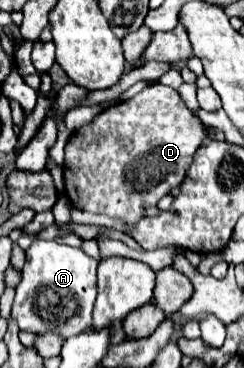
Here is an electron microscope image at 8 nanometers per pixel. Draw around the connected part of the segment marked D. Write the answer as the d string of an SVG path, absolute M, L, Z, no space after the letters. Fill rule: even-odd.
M161 83L151 85L137 93L135 97L121 101L115 107L99 113L89 125L77 129L67 145L65 145L65 163L63 163L63 179L65 179L65 195L73 203L75 209L101 213L111 219L125 223L127 229L133 229L145 215L145 209L155 207L163 195L167 195L173 187L177 187L205 137L205 127L201 121L185 107L179 93Z

